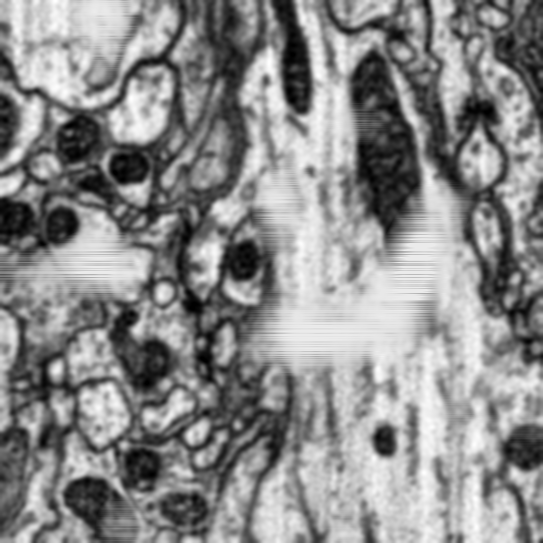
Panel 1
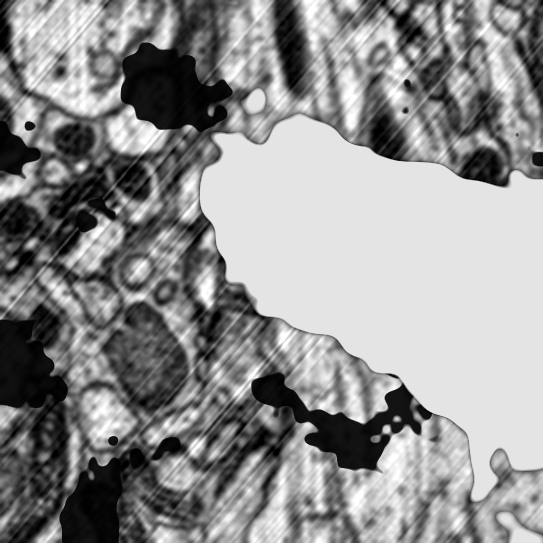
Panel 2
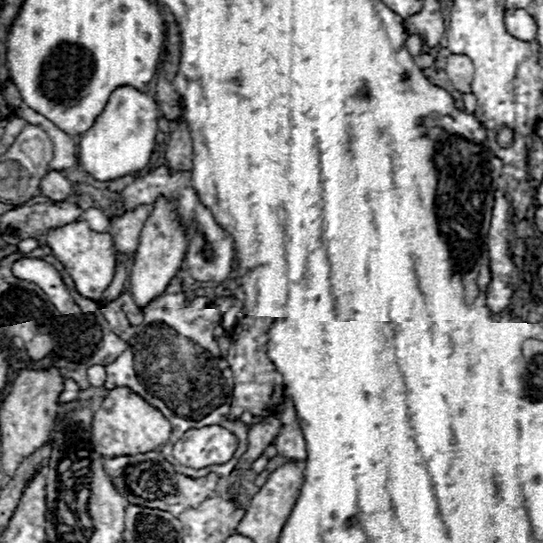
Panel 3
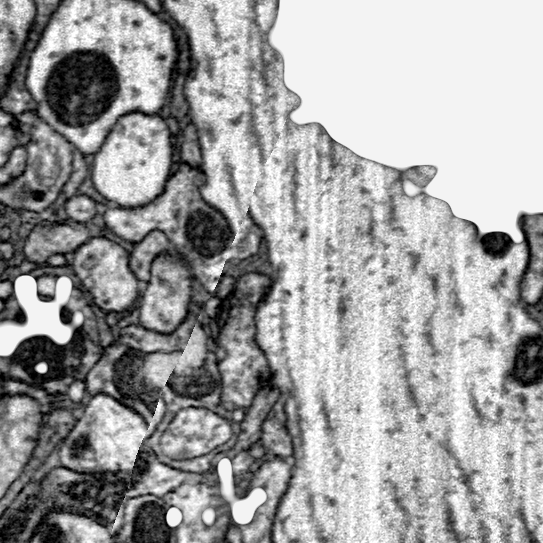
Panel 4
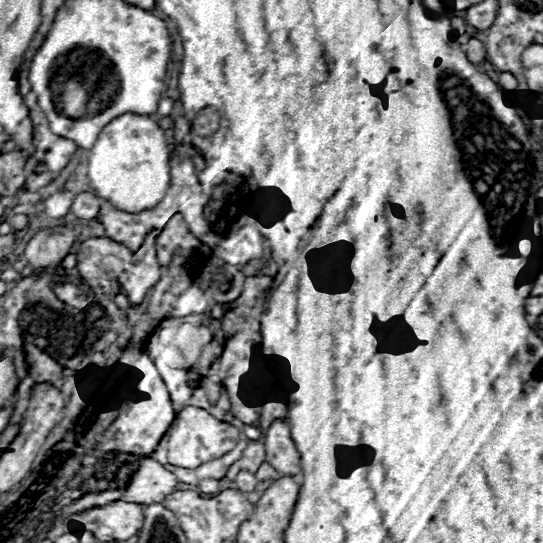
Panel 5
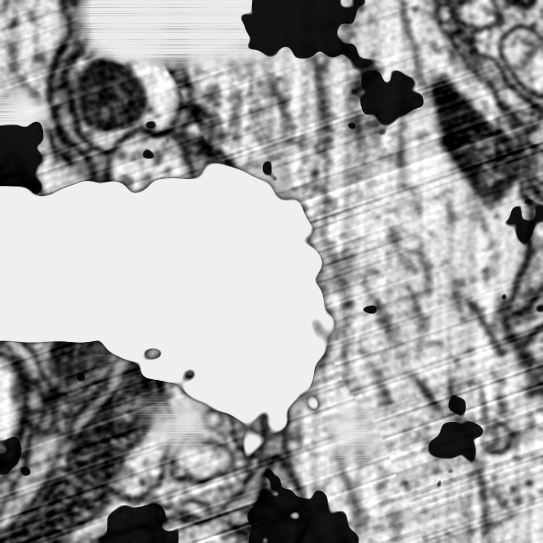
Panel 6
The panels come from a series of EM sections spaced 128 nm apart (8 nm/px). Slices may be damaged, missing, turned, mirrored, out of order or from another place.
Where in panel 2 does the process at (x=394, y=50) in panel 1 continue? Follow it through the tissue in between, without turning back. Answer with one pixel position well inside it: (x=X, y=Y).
(x=411, y=49)

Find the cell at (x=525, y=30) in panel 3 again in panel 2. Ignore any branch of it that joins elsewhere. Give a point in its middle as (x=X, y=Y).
(x=509, y=20)

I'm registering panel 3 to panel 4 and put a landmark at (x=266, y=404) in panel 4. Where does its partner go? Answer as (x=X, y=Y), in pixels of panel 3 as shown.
(x=279, y=420)

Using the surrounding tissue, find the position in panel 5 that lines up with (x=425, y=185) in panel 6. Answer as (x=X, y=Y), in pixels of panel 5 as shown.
(x=443, y=194)

